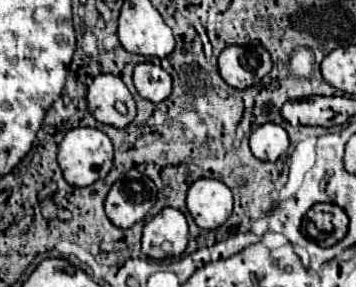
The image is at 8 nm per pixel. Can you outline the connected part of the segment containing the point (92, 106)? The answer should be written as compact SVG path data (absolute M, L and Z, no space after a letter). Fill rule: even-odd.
M99 74L93 78L87 90L87 108L95 116L95 120L115 128L125 128L135 118L135 100L129 94L127 86L121 82L121 78L113 74ZM115 100L125 102L125 106L129 108L127 116L121 116L113 108Z

